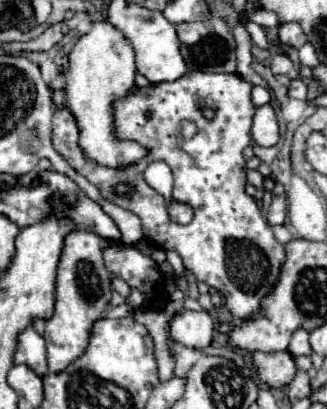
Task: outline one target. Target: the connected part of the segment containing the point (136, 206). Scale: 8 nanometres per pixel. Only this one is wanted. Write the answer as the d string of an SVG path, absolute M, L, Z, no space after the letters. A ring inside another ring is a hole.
M193 72L175 82L163 82L149 88L135 88L125 102L117 102L117 134L149 146L149 158L137 162L133 170L105 170L103 166L85 162L77 146L73 114L63 108L55 110L53 116L55 150L65 156L79 174L95 184L107 200L137 214L143 222L145 240L155 248L175 250L185 268L191 270L199 282L217 288L227 298L227 310L239 320L247 320L259 312L269 288L275 288L285 262L283 244L277 242L255 200L245 192L247 172L241 152L251 144L251 118L255 114L251 88L253 86L237 74L205 72ZM197 98L213 106L213 122L205 120L201 110L197 110ZM157 160L163 160L173 172L173 200L193 208L193 220L187 226L171 220L165 198L143 178L147 164ZM121 182L129 186L127 196L115 194L115 186Z

